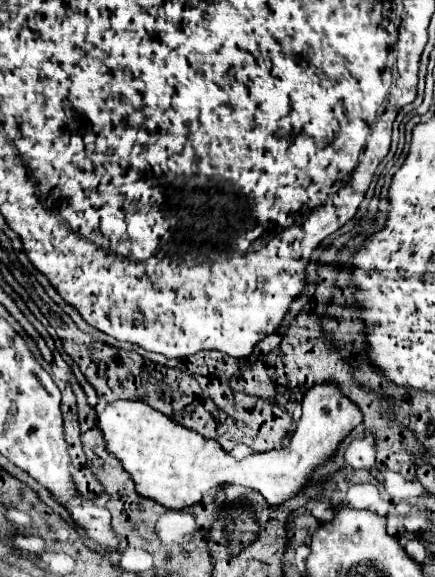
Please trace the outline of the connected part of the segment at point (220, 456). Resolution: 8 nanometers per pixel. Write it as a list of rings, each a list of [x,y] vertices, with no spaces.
[[[328,381],[328,385],[314,385],[312,389],[308,389],[304,393],[302,417],[298,419],[296,431],[294,431],[288,447],[266,451],[266,453],[252,453],[250,457],[246,457],[242,461],[236,461],[234,457],[230,457],[224,449],[220,449],[220,445],[216,445],[216,441],[208,441],[208,439],[200,437],[200,433],[196,433],[192,429],[184,429],[184,425],[180,425],[172,417],[144,405],[144,401],[128,401],[126,399],[126,401],[110,403],[110,405],[106,405],[104,411],[98,413],[96,425],[104,433],[108,451],[114,453],[122,461],[122,465],[128,473],[132,473],[136,491],[140,495],[154,499],[168,509],[186,509],[186,507],[200,503],[200,499],[204,497],[206,491],[226,487],[226,485],[240,485],[246,489],[254,489],[254,491],[262,493],[270,505],[282,505],[288,497],[296,495],[306,485],[310,473],[314,471],[316,465],[322,463],[322,459],[328,459],[330,455],[334,455],[340,441],[360,421],[362,421],[360,407],[356,407],[356,403],[350,401],[344,393],[340,393],[340,389],[336,389],[336,385],[332,385],[332,381]]]

